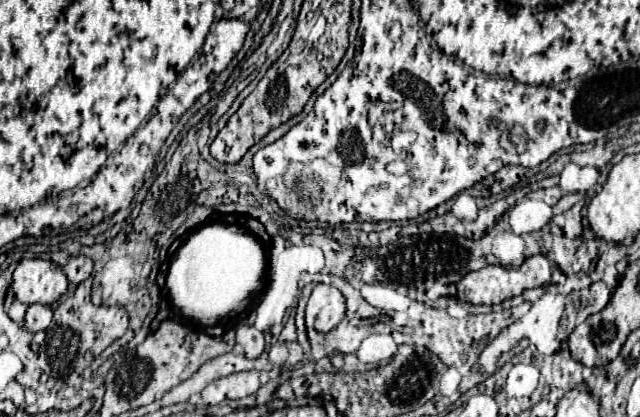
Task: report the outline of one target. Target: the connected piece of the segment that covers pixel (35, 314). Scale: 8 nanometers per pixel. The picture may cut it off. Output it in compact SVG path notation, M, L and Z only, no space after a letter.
M31 304L27 308L27 314L25 314L25 328L29 332L39 332L39 330L45 330L49 326L53 318L53 310L49 306L43 306L43 304Z

